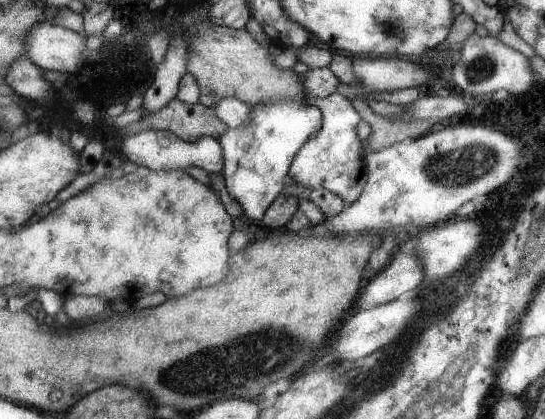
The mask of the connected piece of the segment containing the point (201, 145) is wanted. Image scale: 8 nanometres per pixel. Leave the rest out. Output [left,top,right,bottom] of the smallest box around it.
[121,130,224,174]

